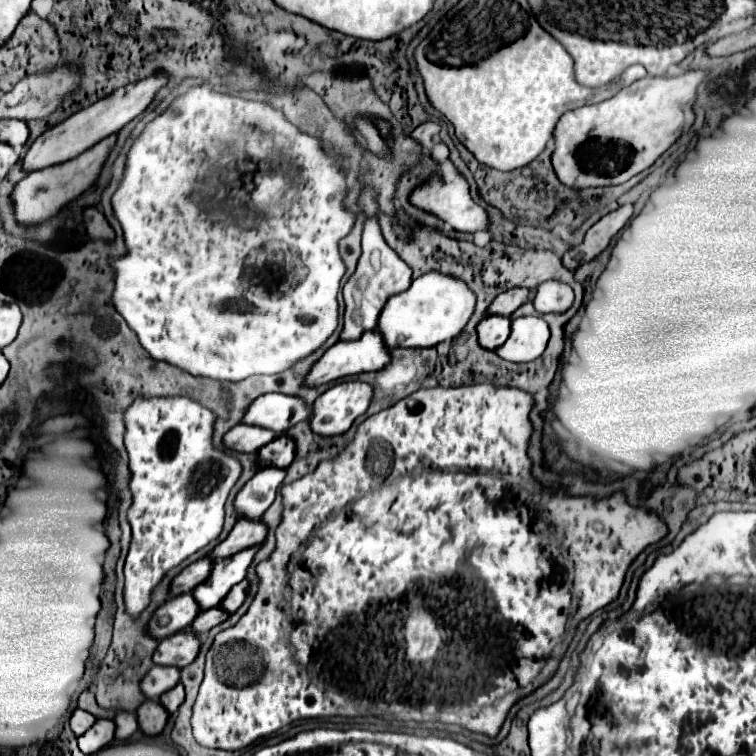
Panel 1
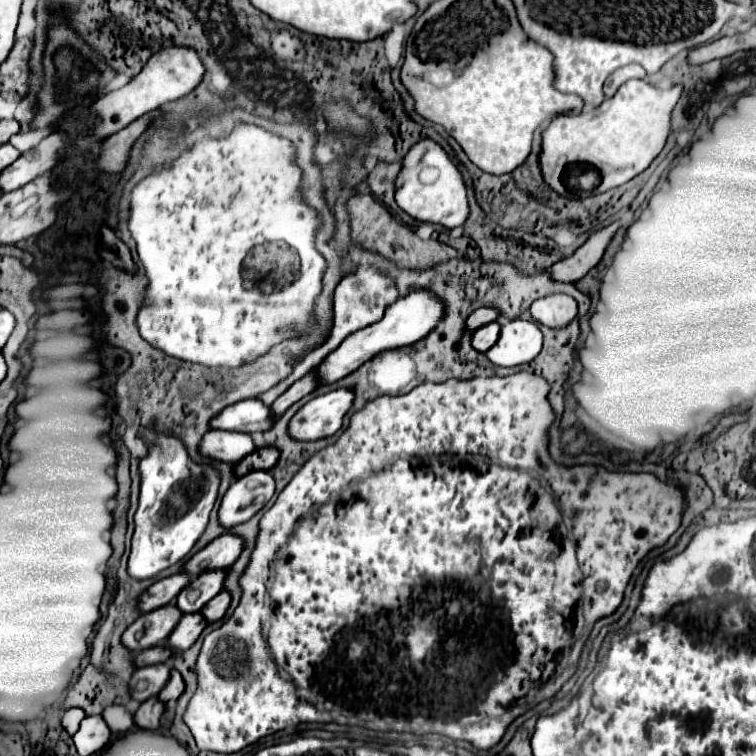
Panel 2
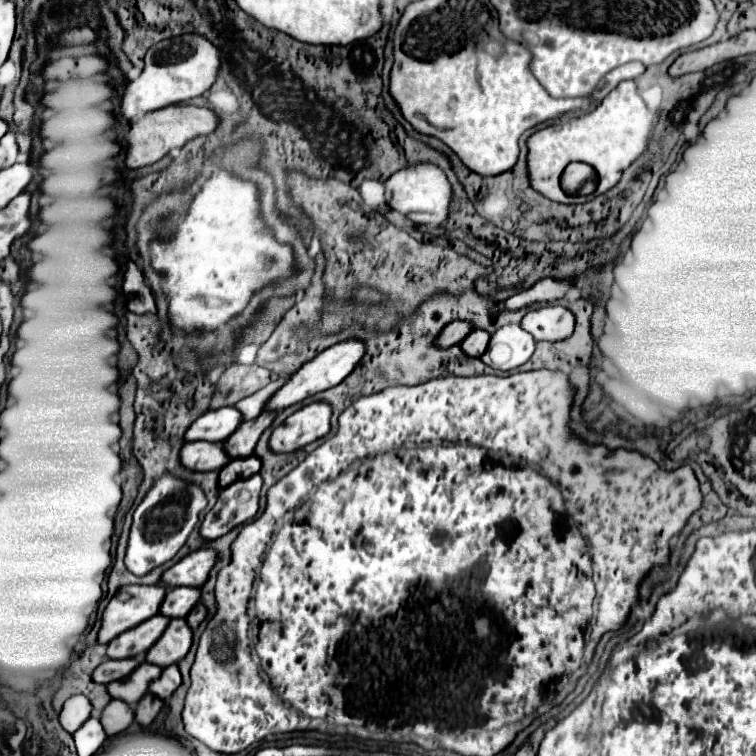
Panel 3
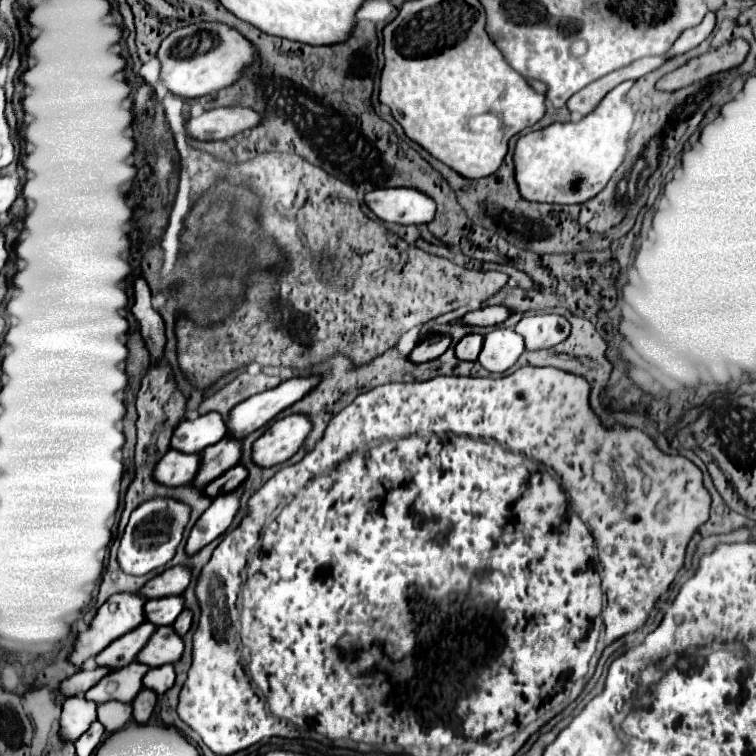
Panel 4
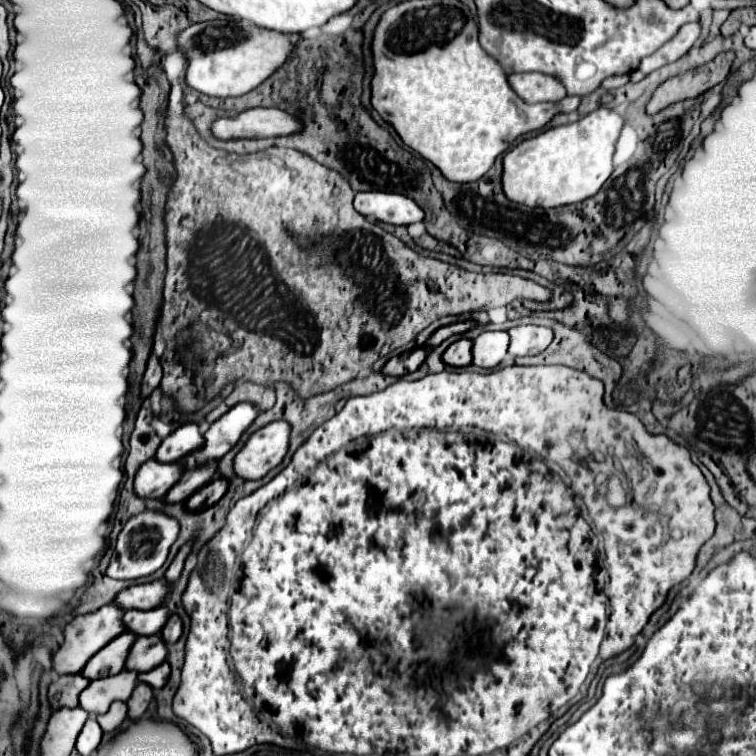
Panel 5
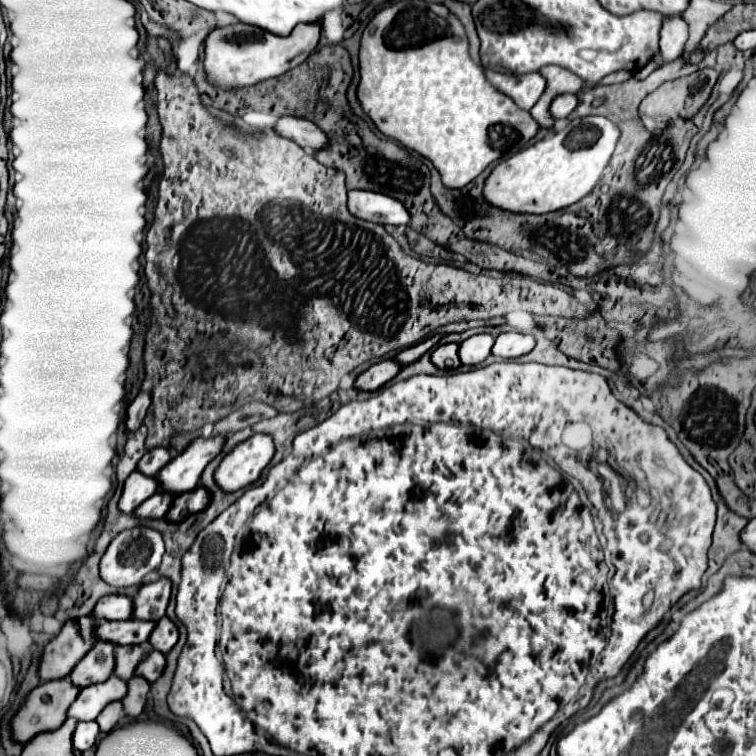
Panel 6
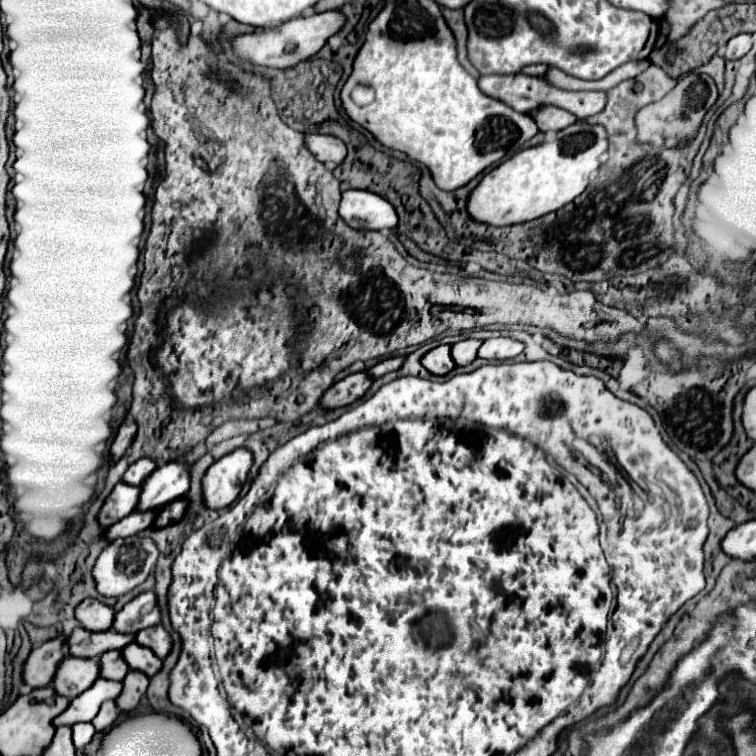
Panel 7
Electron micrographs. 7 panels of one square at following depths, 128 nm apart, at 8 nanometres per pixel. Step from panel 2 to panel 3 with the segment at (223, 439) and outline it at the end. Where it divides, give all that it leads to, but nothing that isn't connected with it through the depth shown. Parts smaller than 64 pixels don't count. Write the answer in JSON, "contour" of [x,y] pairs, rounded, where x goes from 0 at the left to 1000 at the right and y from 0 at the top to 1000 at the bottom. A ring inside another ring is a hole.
{"contour":[[[259,582],[259,585],[246,585],[238,608],[243,616],[262,622],[262,624],[275,624],[275,622],[291,622],[296,619],[307,606],[302,603],[296,585],[272,585],[272,582]]]}

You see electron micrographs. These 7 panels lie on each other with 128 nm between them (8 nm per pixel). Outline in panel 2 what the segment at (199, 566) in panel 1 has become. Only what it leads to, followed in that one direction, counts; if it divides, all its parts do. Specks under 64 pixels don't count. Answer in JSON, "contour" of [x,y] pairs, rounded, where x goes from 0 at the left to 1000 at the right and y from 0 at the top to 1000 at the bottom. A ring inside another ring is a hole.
{"contour":[[[230,759],[225,765],[217,765],[206,772],[201,772],[188,788],[185,788],[185,807],[188,810],[198,810],[204,804],[212,804],[217,799],[225,799],[233,794],[233,788],[241,783],[241,778],[249,775],[249,770],[254,767],[251,759]]]}

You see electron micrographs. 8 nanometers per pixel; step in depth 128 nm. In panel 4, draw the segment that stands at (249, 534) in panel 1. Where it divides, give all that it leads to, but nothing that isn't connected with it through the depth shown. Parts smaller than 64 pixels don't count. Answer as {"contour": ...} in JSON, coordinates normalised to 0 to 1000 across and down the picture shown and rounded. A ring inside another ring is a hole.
{"contour":[[[251,749],[222,751],[214,759],[209,759],[206,765],[201,765],[185,780],[185,786],[196,788],[196,791],[217,791],[217,788],[241,786],[246,780],[246,775],[251,772],[251,762],[254,762],[254,751]]]}

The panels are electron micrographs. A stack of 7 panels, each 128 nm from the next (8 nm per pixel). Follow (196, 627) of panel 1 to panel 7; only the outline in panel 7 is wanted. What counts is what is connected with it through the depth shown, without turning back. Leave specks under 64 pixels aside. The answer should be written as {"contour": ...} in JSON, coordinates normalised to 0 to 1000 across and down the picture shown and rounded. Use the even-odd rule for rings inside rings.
{"contour":[[[148,860],[148,862],[138,862],[132,868],[132,894],[143,897],[143,899],[164,899],[167,889],[169,889],[169,878],[161,868],[159,860]]]}

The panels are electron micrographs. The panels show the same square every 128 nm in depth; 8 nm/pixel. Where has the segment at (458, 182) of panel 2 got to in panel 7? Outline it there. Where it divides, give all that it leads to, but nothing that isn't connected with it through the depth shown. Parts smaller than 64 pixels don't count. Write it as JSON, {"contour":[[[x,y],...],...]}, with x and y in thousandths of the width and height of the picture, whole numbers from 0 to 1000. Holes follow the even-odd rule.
{"contour":[[[487,251],[452,254],[450,286],[466,302],[481,304],[519,304],[526,299],[526,283],[521,272],[505,259]]]}

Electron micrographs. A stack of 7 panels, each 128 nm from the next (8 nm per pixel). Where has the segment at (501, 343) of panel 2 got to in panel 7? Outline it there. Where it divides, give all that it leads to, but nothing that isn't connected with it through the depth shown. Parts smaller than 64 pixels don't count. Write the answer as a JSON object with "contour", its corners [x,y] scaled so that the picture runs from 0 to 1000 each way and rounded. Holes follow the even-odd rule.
{"contour":[[[616,447],[611,452],[603,452],[598,458],[598,474],[601,474],[601,479],[606,484],[619,484],[630,474],[635,458],[638,458],[638,450],[632,450],[632,447]]]}

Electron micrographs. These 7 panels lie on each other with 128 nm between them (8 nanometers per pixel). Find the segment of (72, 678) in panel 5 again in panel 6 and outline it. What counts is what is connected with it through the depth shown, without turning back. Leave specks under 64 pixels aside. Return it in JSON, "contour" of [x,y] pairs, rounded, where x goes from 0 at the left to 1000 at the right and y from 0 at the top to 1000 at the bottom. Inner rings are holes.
{"contour":[[[90,897],[66,899],[48,907],[37,918],[34,931],[16,950],[19,976],[34,984],[50,968],[71,966],[85,958],[90,937],[101,926],[103,915],[106,910]]]}

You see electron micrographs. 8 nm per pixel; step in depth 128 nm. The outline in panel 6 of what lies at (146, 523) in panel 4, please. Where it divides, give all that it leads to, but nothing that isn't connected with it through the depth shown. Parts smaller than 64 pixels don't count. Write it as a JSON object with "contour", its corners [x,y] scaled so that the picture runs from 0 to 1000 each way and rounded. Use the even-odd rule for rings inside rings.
{"contour":[[[177,696],[164,704],[159,704],[143,722],[140,733],[132,741],[132,762],[146,772],[146,775],[177,775],[190,767],[190,762],[201,754],[209,751],[217,735],[217,712],[214,704],[193,698],[193,696]]]}

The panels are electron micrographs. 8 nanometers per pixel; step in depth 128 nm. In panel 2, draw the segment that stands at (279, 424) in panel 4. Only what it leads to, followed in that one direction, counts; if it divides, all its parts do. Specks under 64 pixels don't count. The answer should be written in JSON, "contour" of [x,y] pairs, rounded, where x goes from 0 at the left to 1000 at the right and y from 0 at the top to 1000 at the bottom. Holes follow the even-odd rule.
{"contour":[[[447,513],[413,526],[384,556],[384,577],[392,582],[423,582],[442,577],[455,558],[455,550],[468,534],[468,519]]]}

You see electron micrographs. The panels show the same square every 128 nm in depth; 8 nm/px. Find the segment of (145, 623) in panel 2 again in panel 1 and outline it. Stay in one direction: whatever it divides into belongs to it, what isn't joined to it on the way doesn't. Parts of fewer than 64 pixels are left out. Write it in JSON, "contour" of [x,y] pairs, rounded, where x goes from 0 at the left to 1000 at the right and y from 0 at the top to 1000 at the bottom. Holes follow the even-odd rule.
{"contour":[[[254,786],[230,788],[217,802],[212,802],[201,815],[198,820],[201,841],[222,844],[238,833],[246,833],[262,812],[265,812],[265,802]]]}

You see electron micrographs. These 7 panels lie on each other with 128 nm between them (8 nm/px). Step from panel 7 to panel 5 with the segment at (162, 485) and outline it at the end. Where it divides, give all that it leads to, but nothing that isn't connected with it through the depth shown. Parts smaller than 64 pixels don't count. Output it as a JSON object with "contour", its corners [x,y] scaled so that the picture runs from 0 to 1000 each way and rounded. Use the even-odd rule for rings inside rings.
{"contour":[[[317,532],[304,540],[272,569],[270,593],[265,593],[265,598],[257,598],[259,608],[275,608],[275,603],[296,603],[344,550],[344,545],[347,542],[333,532]]]}

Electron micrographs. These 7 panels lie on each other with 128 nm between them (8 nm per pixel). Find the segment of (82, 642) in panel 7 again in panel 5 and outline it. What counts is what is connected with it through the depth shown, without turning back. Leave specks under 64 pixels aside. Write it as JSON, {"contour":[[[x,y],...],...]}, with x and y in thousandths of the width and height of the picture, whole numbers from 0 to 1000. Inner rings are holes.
{"contour":[[[212,802],[212,804],[201,804],[201,807],[169,807],[164,812],[164,820],[169,820],[169,833],[180,836],[183,841],[201,841],[206,836],[212,836],[217,831],[217,825],[222,823],[222,804]]]}

